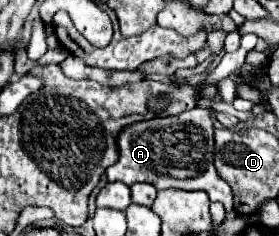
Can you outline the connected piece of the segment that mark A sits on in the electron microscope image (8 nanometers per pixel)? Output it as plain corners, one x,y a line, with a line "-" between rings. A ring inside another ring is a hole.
192,108
178,116
142,120
126,126
118,138
118,162
106,168
110,182
124,182
132,186
136,182
148,182
158,190
180,188
180,190
204,190
210,202
222,202
226,212
232,210
232,190
218,176
214,168
214,118
210,108

